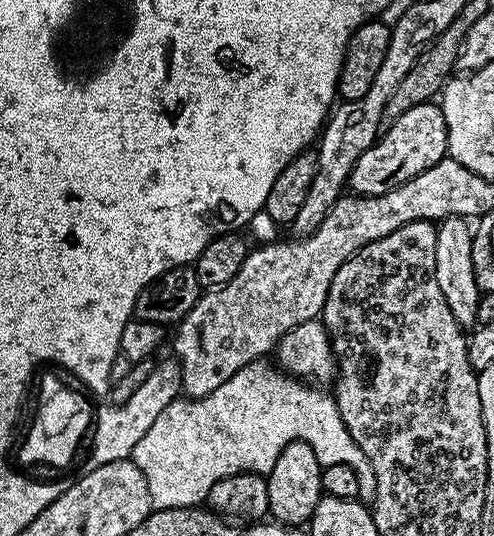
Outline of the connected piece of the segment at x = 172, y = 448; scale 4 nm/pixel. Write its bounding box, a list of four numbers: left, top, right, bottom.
[132,360,376,510]

